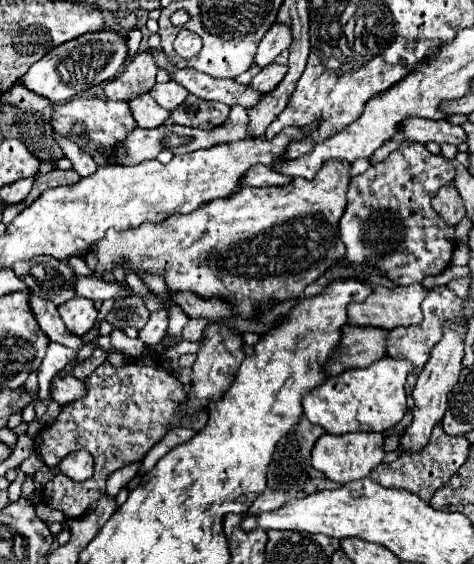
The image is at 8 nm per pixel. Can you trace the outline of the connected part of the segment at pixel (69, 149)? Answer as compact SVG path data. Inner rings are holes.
M53 130L53 138L55 138L55 142L59 144L59 148L63 150L65 158L73 162L73 170L75 170L79 176L89 176L91 172L97 170L97 166L95 166L95 162L91 160L91 156L87 156L87 152L85 152L83 148L75 146L75 142L67 140L65 136L61 136L61 134L55 132L55 130Z

